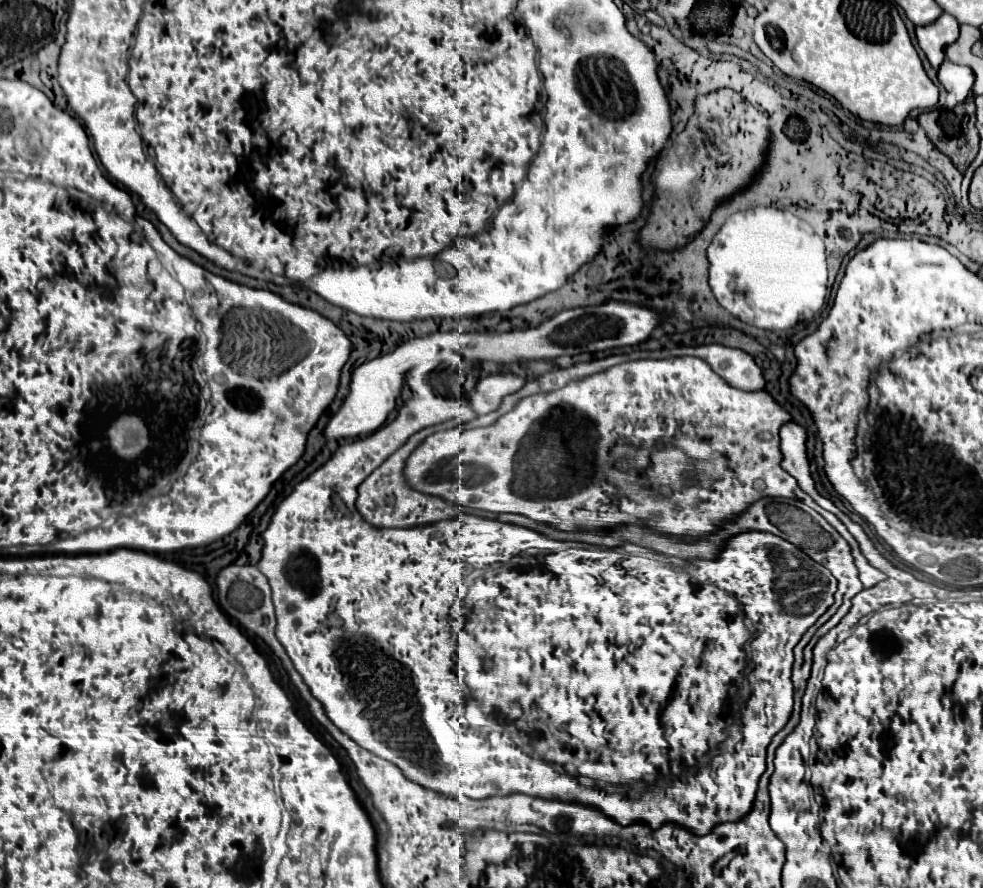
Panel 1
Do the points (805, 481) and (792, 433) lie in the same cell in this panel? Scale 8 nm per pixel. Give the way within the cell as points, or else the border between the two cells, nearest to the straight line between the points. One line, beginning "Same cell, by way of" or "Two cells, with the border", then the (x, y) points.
Same cell, by way of (798, 457)

